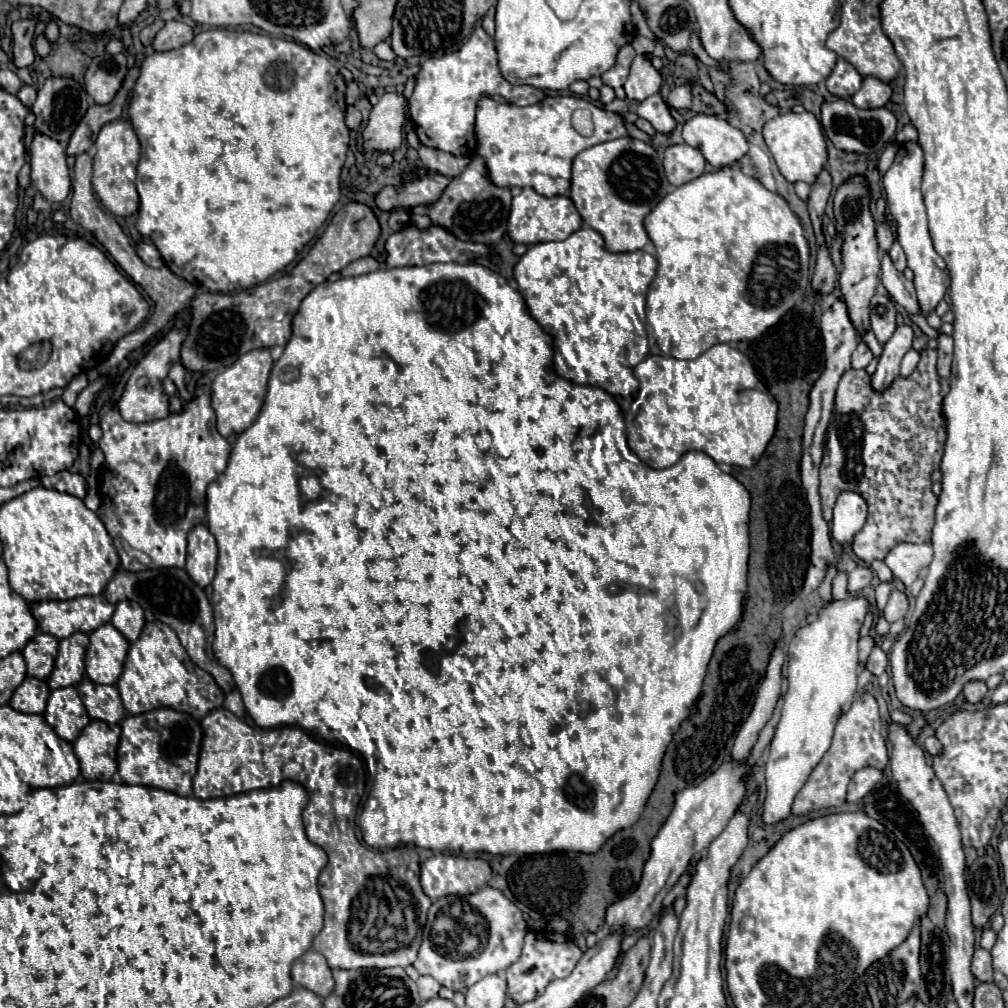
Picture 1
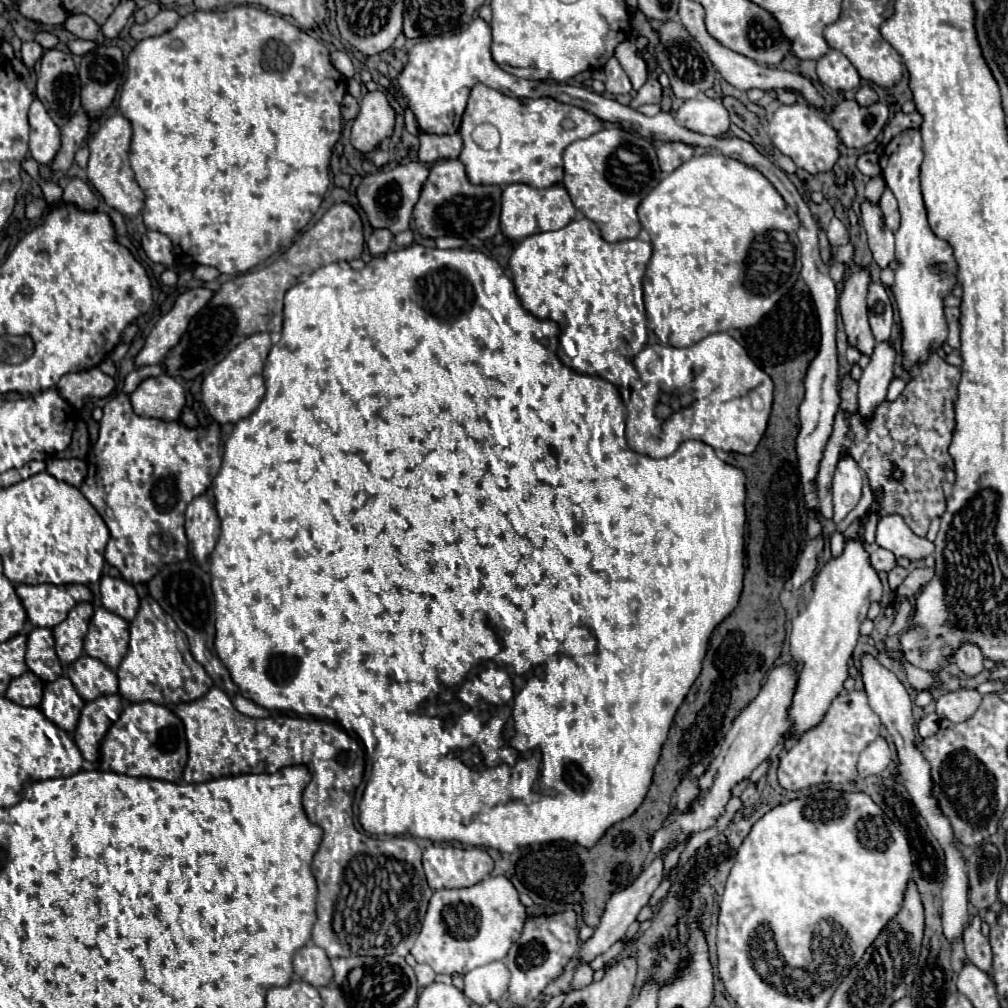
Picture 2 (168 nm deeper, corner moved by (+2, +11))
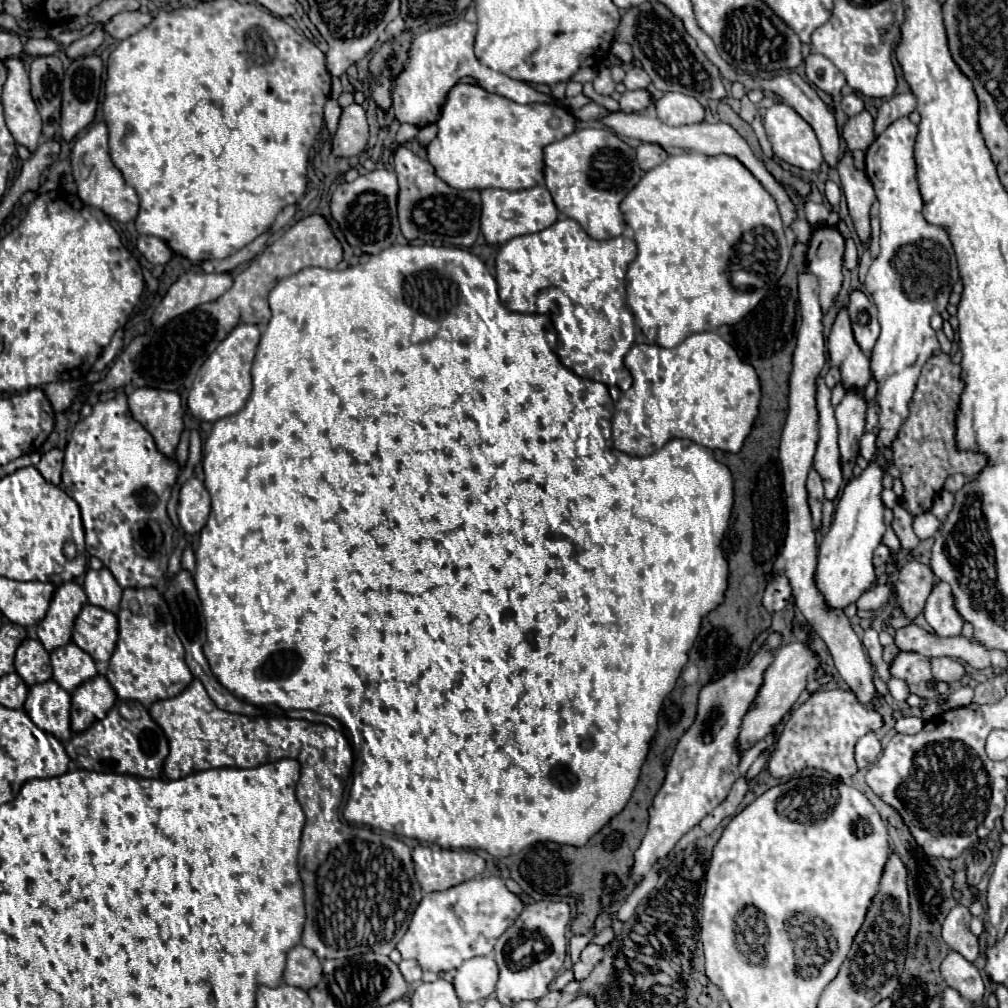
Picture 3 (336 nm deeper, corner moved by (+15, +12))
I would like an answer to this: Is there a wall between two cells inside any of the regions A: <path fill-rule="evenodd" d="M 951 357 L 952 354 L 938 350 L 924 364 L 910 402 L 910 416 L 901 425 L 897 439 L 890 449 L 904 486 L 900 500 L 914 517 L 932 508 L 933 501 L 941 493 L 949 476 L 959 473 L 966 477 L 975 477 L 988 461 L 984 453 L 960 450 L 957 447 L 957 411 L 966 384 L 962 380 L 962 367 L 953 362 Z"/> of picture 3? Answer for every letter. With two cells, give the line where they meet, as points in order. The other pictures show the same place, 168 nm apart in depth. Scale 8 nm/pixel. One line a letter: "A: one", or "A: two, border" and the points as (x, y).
A: one

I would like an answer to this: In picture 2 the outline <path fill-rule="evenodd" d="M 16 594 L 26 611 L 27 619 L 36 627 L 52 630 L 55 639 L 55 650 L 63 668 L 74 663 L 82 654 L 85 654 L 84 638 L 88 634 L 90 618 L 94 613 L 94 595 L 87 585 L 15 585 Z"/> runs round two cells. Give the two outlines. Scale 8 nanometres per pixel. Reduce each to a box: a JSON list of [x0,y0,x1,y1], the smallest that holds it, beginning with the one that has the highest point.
[[15,583,94,629],[51,603,94,668]]

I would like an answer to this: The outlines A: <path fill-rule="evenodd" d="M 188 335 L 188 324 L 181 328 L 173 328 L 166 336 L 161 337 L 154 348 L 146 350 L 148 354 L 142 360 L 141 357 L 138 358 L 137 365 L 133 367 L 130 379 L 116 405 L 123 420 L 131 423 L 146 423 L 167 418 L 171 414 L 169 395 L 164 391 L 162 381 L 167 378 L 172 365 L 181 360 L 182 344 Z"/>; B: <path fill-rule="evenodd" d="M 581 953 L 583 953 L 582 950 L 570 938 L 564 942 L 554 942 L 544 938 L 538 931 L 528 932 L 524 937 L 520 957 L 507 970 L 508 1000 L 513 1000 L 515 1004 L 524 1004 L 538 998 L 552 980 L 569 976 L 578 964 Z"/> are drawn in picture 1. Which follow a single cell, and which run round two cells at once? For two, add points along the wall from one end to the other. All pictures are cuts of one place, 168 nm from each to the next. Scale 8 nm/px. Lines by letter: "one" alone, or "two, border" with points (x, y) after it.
A: one
B: one

